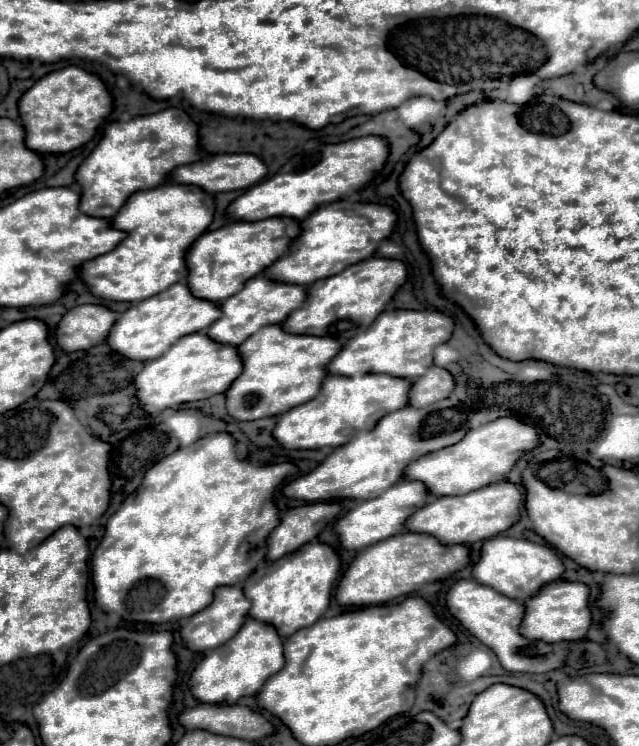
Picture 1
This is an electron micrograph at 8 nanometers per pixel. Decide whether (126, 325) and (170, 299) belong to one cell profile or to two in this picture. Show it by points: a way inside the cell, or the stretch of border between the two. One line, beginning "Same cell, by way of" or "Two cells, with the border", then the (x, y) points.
Same cell, by way of (152, 320)

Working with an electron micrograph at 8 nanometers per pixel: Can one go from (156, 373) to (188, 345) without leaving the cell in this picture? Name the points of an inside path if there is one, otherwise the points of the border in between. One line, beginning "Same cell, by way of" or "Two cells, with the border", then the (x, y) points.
Same cell, by way of (154, 373)

